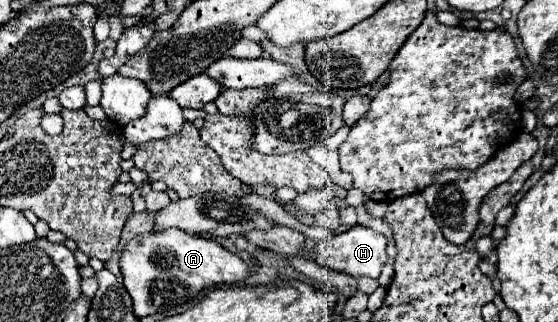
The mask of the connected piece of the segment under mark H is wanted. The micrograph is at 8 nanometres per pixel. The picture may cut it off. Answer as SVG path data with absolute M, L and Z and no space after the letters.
M358 224L358 226L348 228L348 230L342 232L342 234L336 234L332 240L318 242L318 246L316 246L314 250L310 250L308 256L310 256L312 260L316 260L318 264L322 264L322 266L328 266L328 268L332 268L332 270L350 274L350 276L354 276L354 278L360 278L360 276L378 278L382 266L384 266L386 260L388 260L386 246L388 246L386 236L382 236L380 232L374 232L372 228L366 228L366 226L360 226L360 224Z

